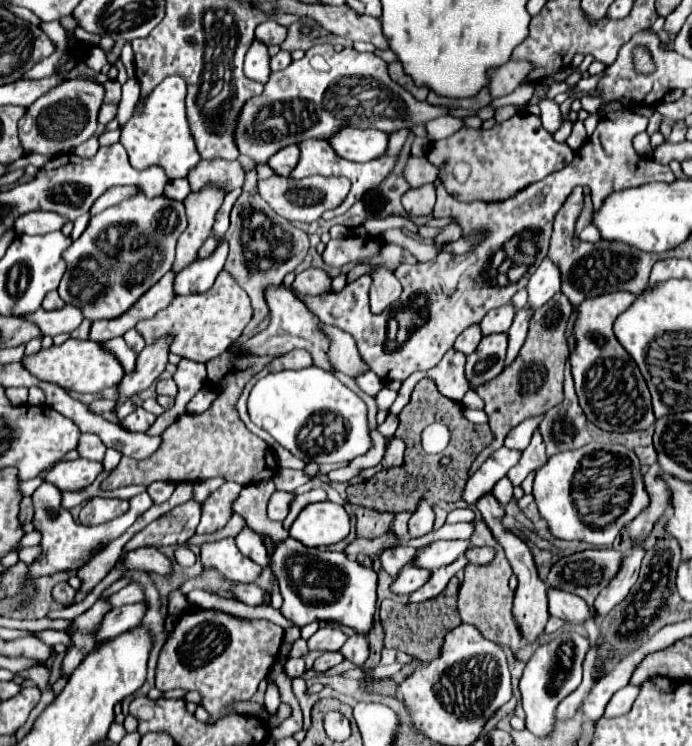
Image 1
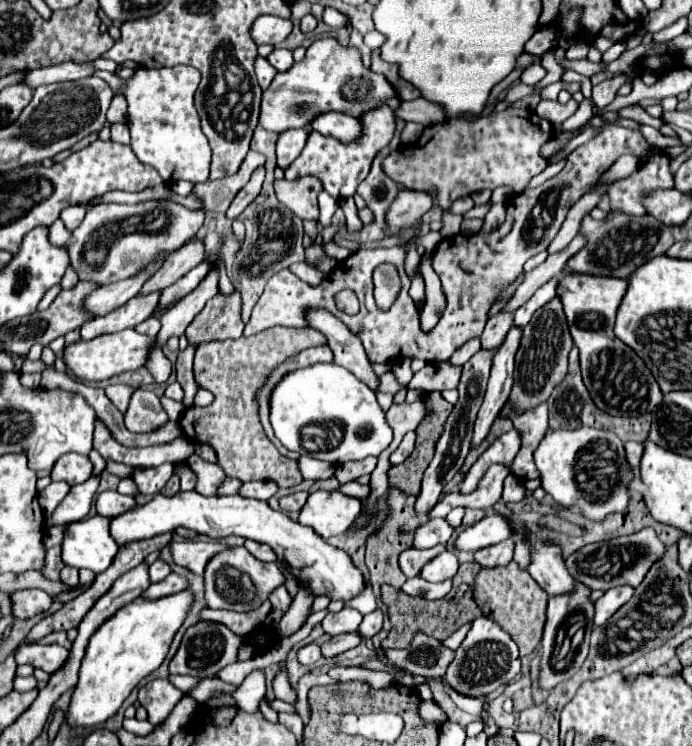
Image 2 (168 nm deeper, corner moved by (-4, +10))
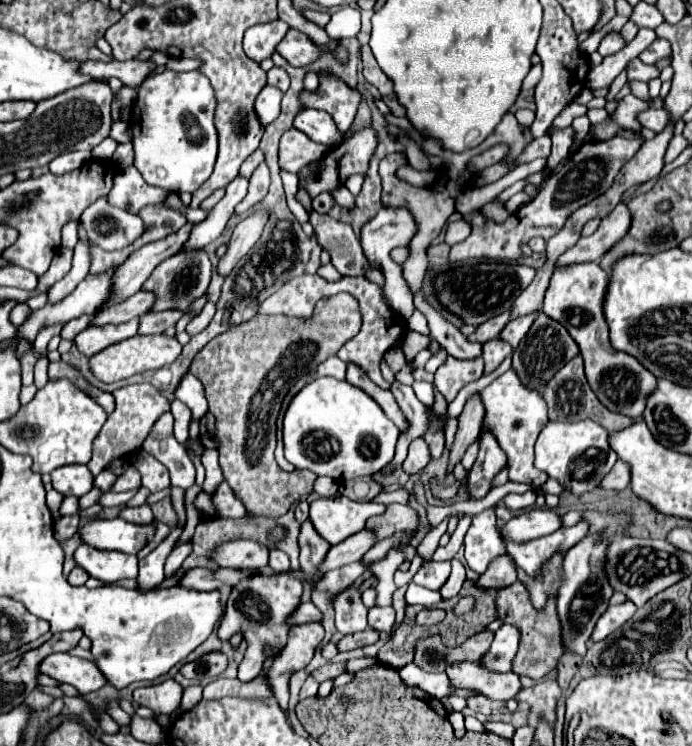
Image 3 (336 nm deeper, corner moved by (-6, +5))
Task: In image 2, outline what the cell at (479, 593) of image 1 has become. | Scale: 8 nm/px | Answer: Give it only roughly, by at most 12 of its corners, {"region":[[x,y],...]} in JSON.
{"region":[[483,568],[473,598],[521,656],[541,646],[549,596],[525,570]]}

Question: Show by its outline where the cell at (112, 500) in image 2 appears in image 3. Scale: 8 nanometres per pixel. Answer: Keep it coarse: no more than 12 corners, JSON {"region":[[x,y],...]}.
{"region":[[149,505],[123,507],[119,517],[131,523],[151,523]]}

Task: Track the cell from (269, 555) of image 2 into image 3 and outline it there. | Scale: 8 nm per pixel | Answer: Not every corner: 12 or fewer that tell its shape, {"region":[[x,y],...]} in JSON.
{"region":[[269,549],[269,567],[279,573],[289,569],[289,557]]}

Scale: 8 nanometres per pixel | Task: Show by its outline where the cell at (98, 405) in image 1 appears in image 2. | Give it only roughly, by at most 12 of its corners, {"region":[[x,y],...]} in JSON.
{"region":[[129,384],[105,388],[107,398],[125,414],[135,388]]}

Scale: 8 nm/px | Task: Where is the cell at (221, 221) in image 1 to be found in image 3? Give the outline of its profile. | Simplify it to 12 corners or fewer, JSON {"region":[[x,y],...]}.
{"region":[[265,163],[251,175],[247,197],[235,213],[251,211],[269,191],[269,167]]}

